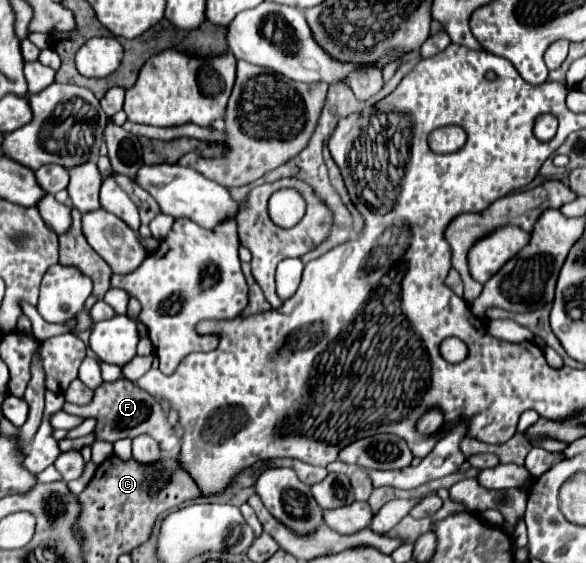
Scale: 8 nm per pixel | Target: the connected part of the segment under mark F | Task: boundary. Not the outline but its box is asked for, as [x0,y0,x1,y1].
[64,379,178,449]

